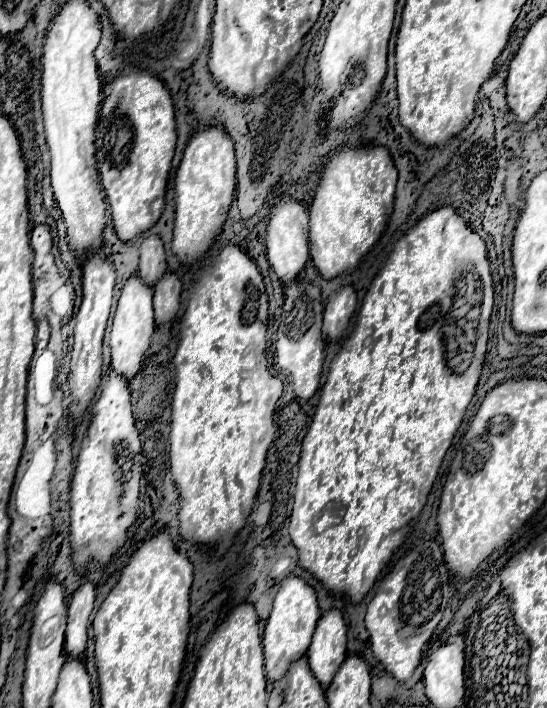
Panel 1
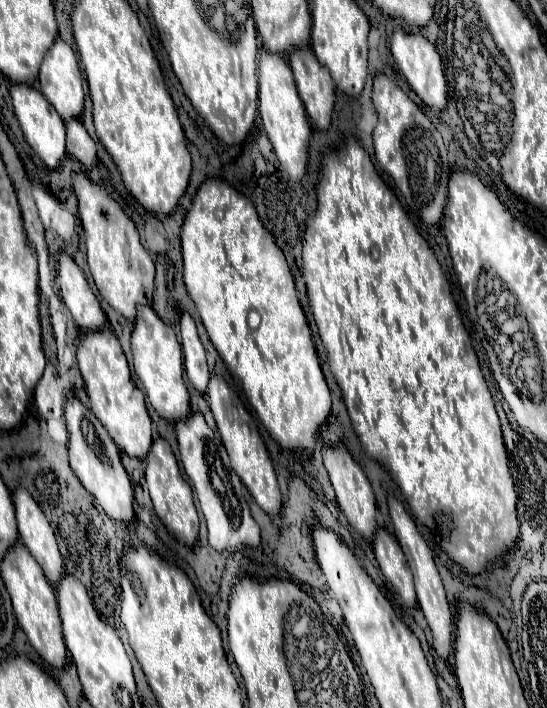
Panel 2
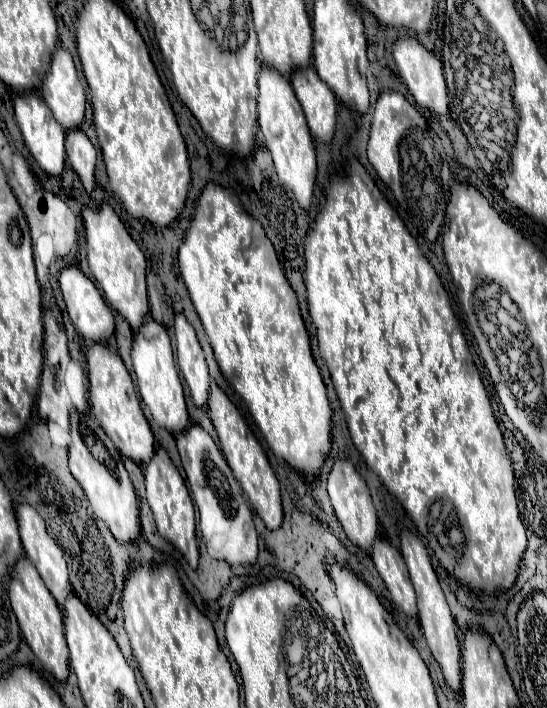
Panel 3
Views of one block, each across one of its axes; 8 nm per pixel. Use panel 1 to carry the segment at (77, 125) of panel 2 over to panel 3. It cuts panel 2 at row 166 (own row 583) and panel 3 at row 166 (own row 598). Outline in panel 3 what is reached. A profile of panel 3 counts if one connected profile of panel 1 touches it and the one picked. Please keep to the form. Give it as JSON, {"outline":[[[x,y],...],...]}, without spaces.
{"outline":[[[82,130],[66,132],[66,156],[68,156],[68,166],[78,174],[88,196],[92,196],[96,150]]]}

